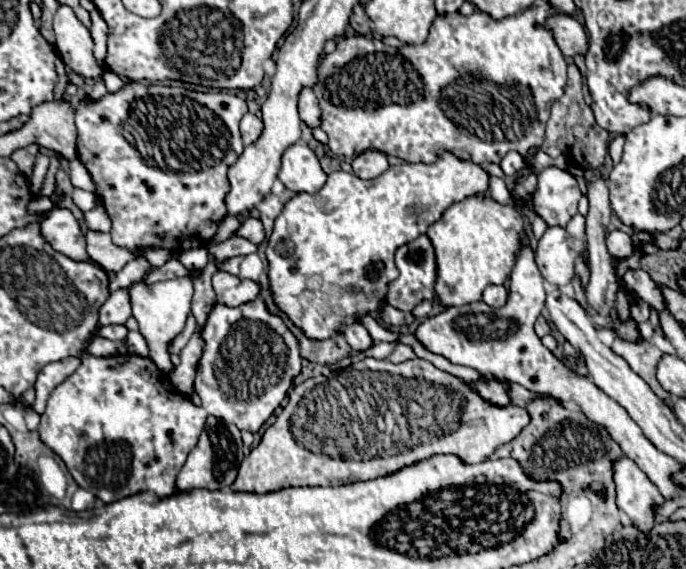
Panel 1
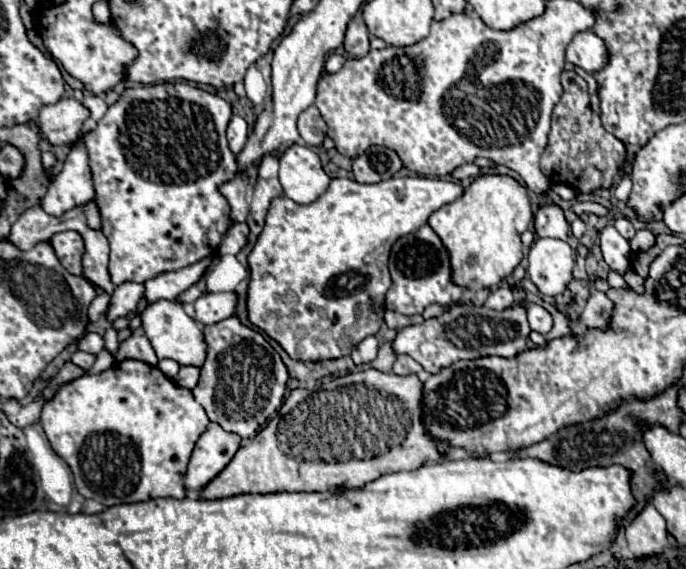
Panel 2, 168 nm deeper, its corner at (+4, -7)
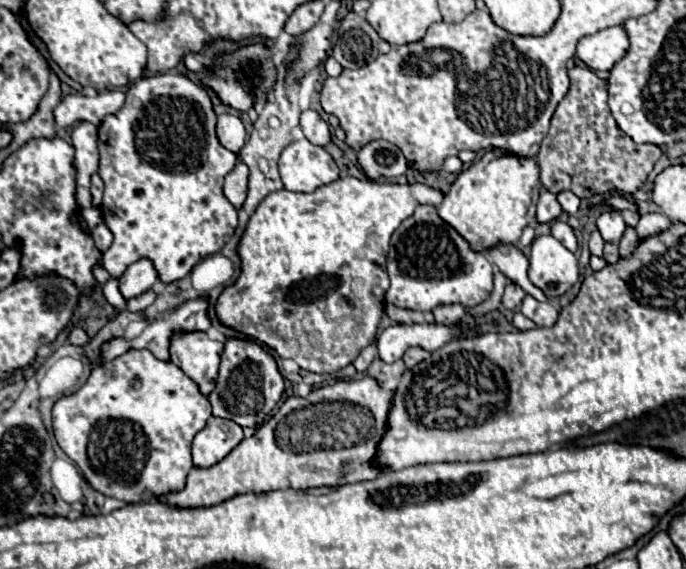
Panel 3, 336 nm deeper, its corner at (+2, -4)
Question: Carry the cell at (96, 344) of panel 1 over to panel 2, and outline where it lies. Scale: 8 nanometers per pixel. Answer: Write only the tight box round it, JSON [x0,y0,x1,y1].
[78,333,104,355]

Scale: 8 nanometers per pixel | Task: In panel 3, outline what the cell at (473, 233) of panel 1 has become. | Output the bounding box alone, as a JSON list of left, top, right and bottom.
[438,150,540,252]

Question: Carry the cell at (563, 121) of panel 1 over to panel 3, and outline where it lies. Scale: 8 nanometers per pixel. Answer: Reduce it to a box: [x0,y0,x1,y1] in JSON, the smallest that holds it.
[538,66,662,200]

